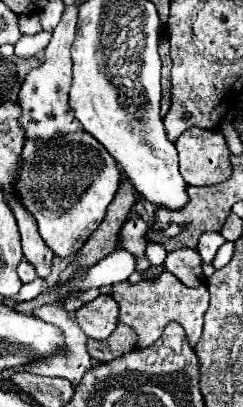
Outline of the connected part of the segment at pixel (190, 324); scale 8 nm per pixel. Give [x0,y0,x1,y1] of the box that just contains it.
[110,272,210,350]

